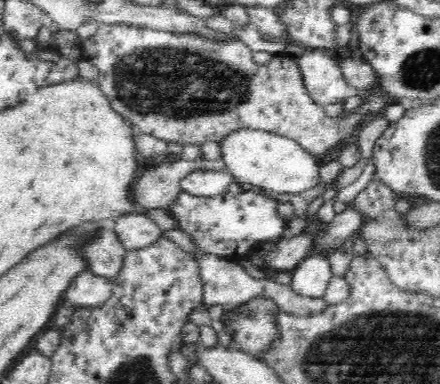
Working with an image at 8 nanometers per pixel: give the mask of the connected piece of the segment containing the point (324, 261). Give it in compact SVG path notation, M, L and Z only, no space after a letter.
M321 255L306 257L292 270L292 274L292 290L312 298L321 297L333 277L329 260Z

